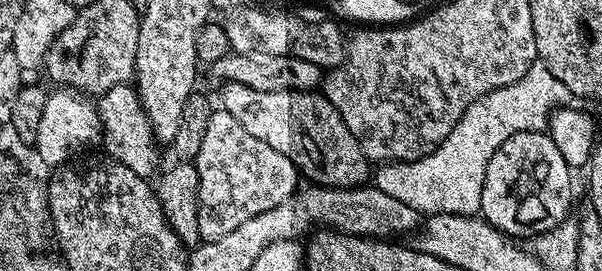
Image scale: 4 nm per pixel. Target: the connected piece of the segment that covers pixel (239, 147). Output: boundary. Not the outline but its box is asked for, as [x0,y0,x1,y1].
[194,109,298,242]

